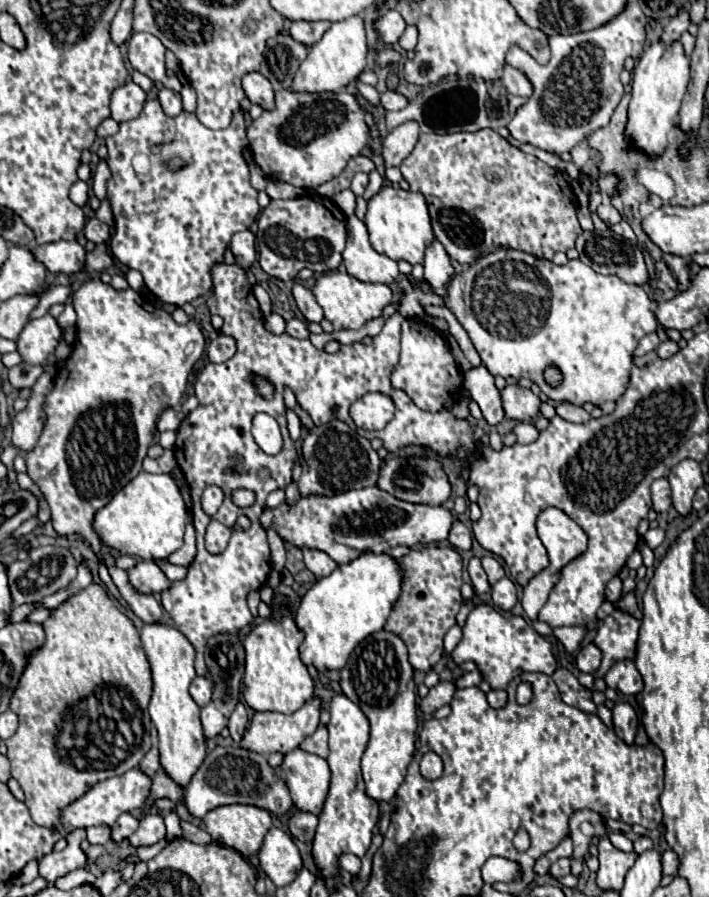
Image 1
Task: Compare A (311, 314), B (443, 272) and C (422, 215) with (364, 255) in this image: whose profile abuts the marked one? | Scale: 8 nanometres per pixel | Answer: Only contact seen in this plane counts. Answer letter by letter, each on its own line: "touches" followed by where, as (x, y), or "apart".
A: apart
B: apart
C: touches (373, 246)

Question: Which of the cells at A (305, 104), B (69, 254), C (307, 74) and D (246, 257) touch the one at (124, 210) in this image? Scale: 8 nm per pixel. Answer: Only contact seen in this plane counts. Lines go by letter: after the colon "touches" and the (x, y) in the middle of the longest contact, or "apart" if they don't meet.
A: touches (246, 137)
B: apart
C: apart
D: touches (235, 232)

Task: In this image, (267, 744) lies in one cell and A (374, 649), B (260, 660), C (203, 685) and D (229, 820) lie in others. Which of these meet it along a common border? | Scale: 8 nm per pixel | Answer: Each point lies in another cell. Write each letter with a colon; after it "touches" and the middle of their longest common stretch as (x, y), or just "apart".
A: apart
B: touches (284, 713)
C: apart
D: apart

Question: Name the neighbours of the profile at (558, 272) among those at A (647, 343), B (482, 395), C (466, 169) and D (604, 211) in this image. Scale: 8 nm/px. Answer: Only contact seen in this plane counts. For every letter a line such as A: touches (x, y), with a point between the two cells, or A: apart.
A: touches (639, 340)
B: touches (488, 370)
C: touches (512, 248)
D: apart

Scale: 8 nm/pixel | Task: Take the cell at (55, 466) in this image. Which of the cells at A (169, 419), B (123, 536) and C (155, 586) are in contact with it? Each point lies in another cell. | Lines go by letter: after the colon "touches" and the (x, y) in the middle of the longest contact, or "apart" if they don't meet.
A: touches (160, 415)
B: touches (106, 505)
C: touches (134, 586)

